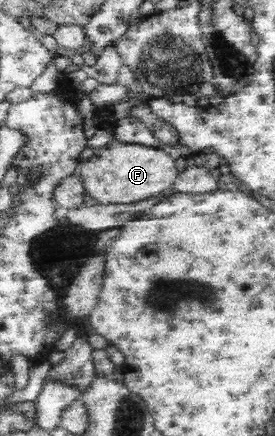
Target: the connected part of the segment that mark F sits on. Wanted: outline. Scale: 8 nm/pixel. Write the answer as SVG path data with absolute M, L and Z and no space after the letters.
M113 138L105 146L95 149L91 159L82 161L73 177L57 185L54 199L61 212L79 209L83 205L85 193L97 204L137 203L174 188L178 175L175 159L166 151L144 145L126 144Z

